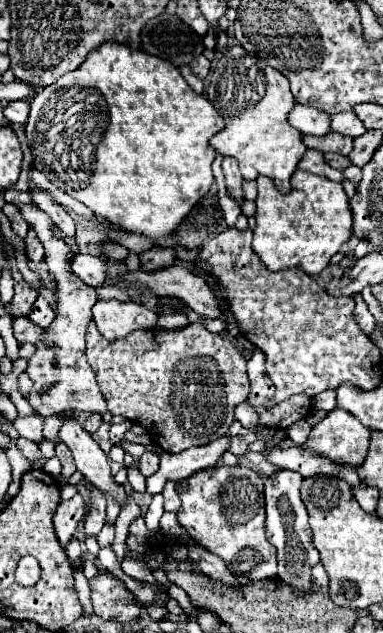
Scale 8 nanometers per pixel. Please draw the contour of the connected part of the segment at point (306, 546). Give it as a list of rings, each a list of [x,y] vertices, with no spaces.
[[[279,470],[277,474],[269,476],[265,480],[265,534],[271,540],[271,544],[277,548],[277,562],[279,562],[279,580],[291,586],[297,594],[309,596],[313,592],[313,578],[311,568],[317,566],[319,552],[313,544],[313,534],[307,524],[307,510],[299,496],[301,488],[301,476],[297,472]]]

